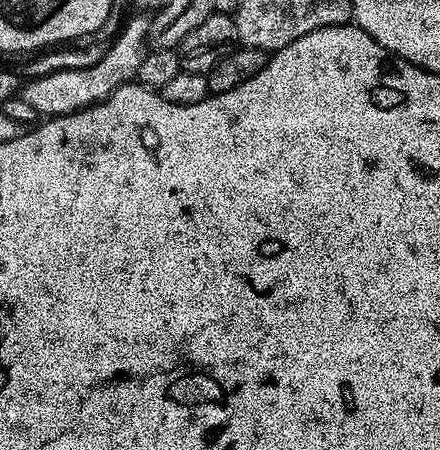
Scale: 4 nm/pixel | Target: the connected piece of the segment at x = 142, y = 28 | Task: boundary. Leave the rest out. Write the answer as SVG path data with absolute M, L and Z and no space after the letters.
M134 18L122 30L122 35L114 42L114 47L99 62L91 66L78 66L75 70L54 70L51 74L42 74L30 83L23 85L20 97L42 116L74 114L78 110L87 110L98 102L104 102L112 92L122 86L133 83L138 76L142 57L148 52L150 36L150 18Z

